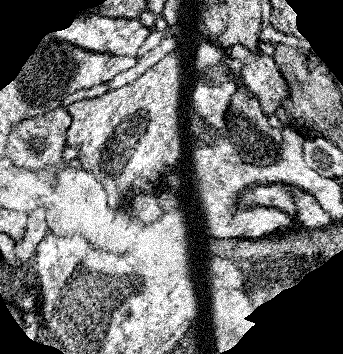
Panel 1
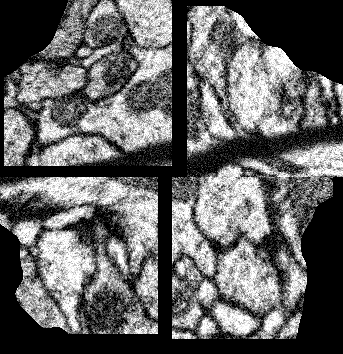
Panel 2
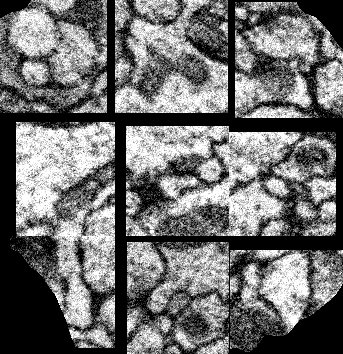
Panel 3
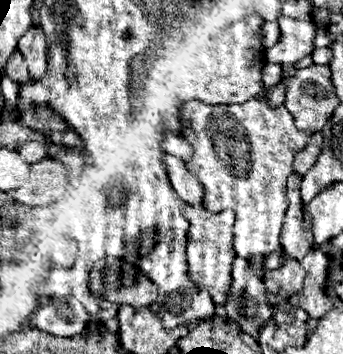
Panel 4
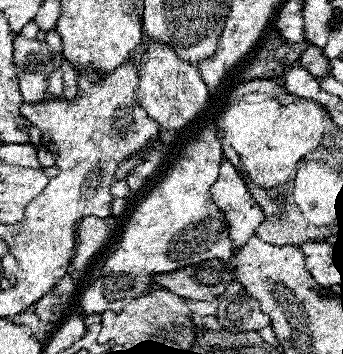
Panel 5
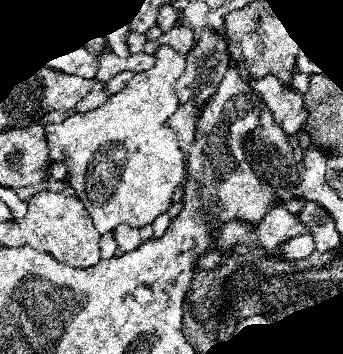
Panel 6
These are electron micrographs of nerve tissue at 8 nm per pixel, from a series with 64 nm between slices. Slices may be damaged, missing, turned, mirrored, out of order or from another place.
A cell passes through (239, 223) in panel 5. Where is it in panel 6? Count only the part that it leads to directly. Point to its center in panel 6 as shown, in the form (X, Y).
(208, 261)

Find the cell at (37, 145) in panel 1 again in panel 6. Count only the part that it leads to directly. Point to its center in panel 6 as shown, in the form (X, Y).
(17, 157)

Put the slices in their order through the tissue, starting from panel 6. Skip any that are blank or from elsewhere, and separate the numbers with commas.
6, 1, 4, 3, 2, 5

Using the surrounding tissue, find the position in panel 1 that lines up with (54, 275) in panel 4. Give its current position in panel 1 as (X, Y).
(311, 188)

